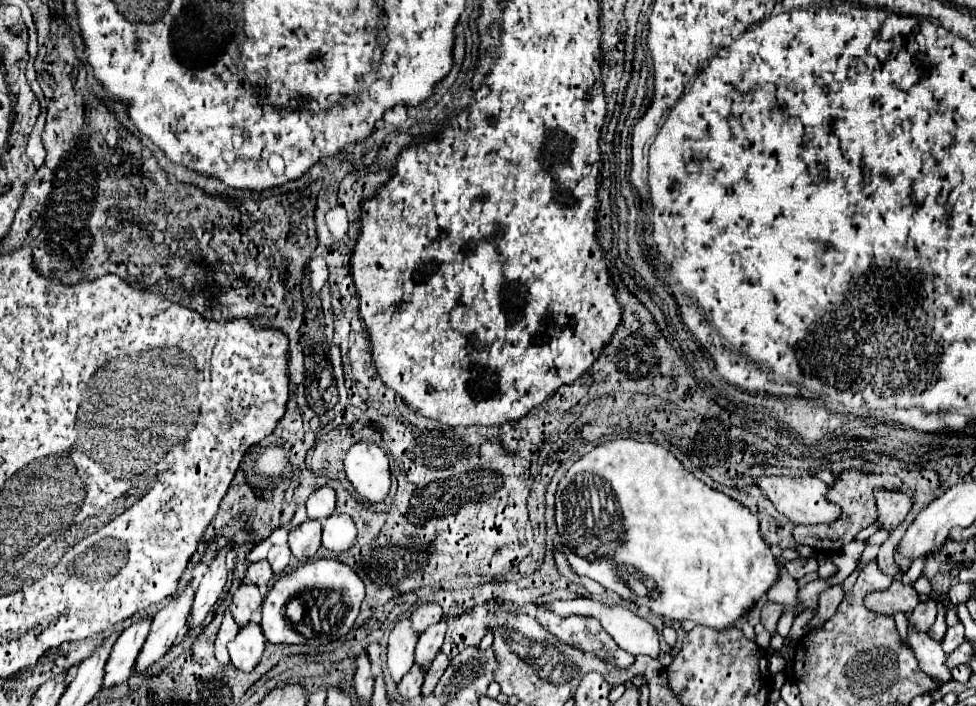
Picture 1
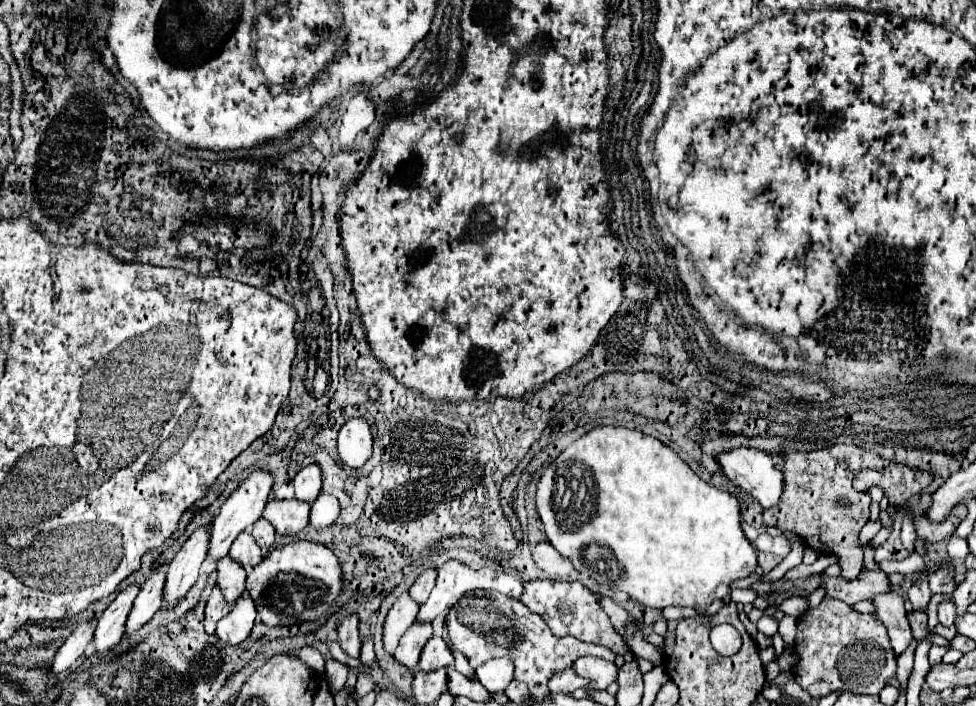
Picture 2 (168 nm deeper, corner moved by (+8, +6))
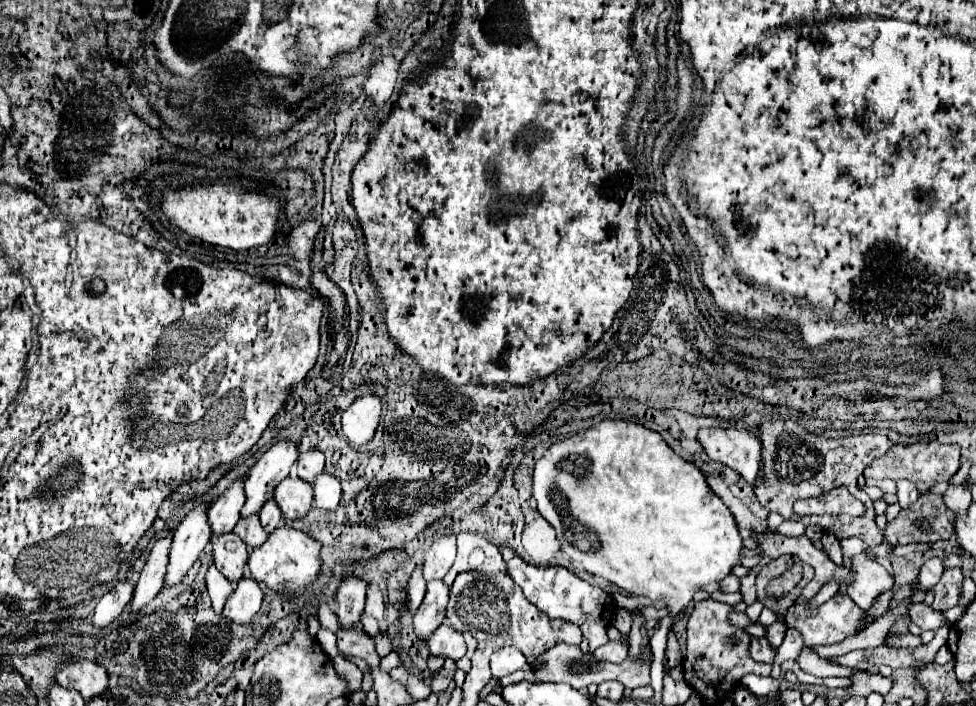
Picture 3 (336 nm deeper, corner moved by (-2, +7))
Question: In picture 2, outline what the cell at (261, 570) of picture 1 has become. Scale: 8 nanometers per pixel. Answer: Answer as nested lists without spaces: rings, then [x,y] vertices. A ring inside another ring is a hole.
[[[242,531],[236,537],[236,541],[232,543],[230,557],[234,561],[238,561],[244,569],[252,569],[256,563],[262,561],[262,549],[258,547],[258,543],[254,541],[254,537],[248,531]]]

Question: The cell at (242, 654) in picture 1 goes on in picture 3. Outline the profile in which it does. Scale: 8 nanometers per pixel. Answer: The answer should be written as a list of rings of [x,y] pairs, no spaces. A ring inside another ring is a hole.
[[[244,576],[236,590],[232,592],[230,596],[230,602],[226,602],[226,608],[224,608],[224,616],[228,620],[232,620],[234,624],[242,624],[242,626],[248,626],[252,622],[252,618],[258,614],[260,606],[262,606],[262,590],[260,586],[250,580],[250,576]]]

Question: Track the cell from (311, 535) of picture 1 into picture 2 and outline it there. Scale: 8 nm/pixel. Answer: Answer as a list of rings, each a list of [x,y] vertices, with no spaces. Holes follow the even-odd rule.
[[[272,499],[264,507],[264,517],[274,525],[280,535],[296,535],[308,525],[310,505],[298,499]]]

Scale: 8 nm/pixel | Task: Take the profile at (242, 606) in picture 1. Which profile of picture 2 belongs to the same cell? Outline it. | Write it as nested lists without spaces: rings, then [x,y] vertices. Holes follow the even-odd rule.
[[[230,555],[222,557],[222,561],[218,563],[218,587],[222,589],[230,605],[234,605],[234,601],[244,593],[244,583],[246,583],[244,567],[232,561]]]

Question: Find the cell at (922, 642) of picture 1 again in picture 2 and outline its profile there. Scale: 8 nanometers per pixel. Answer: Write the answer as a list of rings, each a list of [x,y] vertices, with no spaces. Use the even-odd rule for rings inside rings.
[[[890,589],[888,593],[880,593],[880,597],[872,597],[872,603],[876,619],[888,629],[892,649],[900,655],[912,641],[912,631],[906,619],[902,595],[896,589]]]

